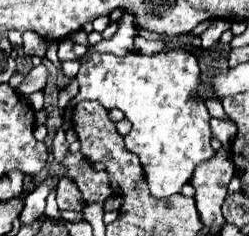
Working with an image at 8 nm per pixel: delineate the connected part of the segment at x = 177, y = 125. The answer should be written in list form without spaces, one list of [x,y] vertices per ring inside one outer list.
[[[174,47],[154,55],[128,53],[124,57],[94,53],[80,65],[76,75],[80,83],[78,95],[68,103],[76,107],[82,99],[94,99],[106,109],[124,111],[132,123],[132,131],[124,137],[126,147],[138,155],[150,193],[158,199],[180,193],[180,189],[192,179],[196,165],[208,161],[216,151],[210,145],[210,113],[204,99],[198,93],[200,85],[198,59],[186,49]]]

